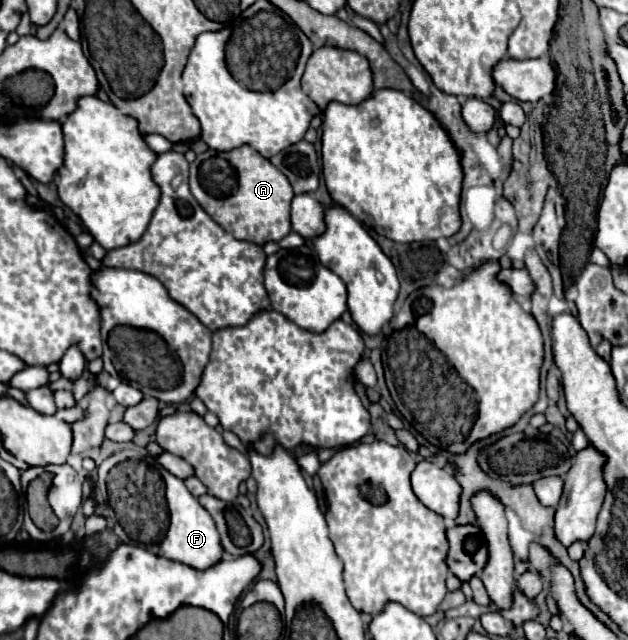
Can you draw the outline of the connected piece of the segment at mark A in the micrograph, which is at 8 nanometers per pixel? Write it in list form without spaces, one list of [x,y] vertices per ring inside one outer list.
[[[250,145],[232,151],[208,149],[190,163],[190,191],[200,207],[230,235],[264,245],[290,233],[290,201],[294,197],[288,179]]]

